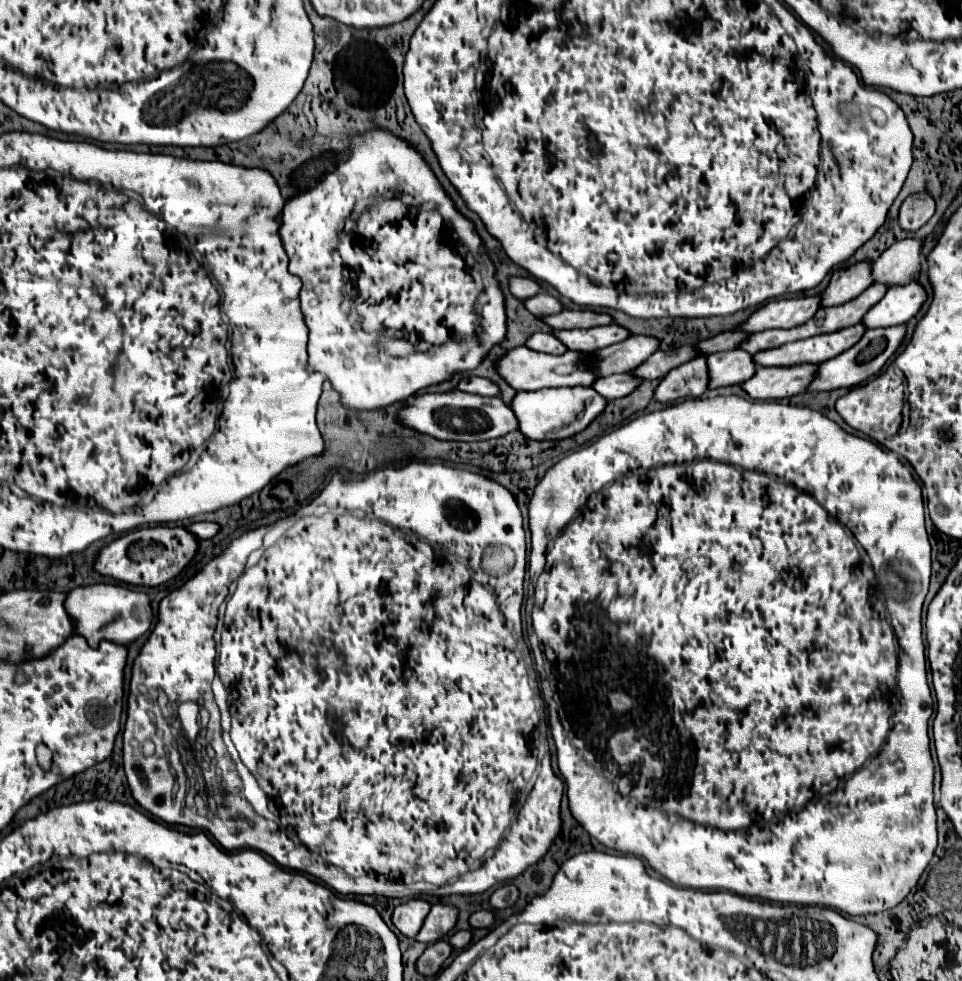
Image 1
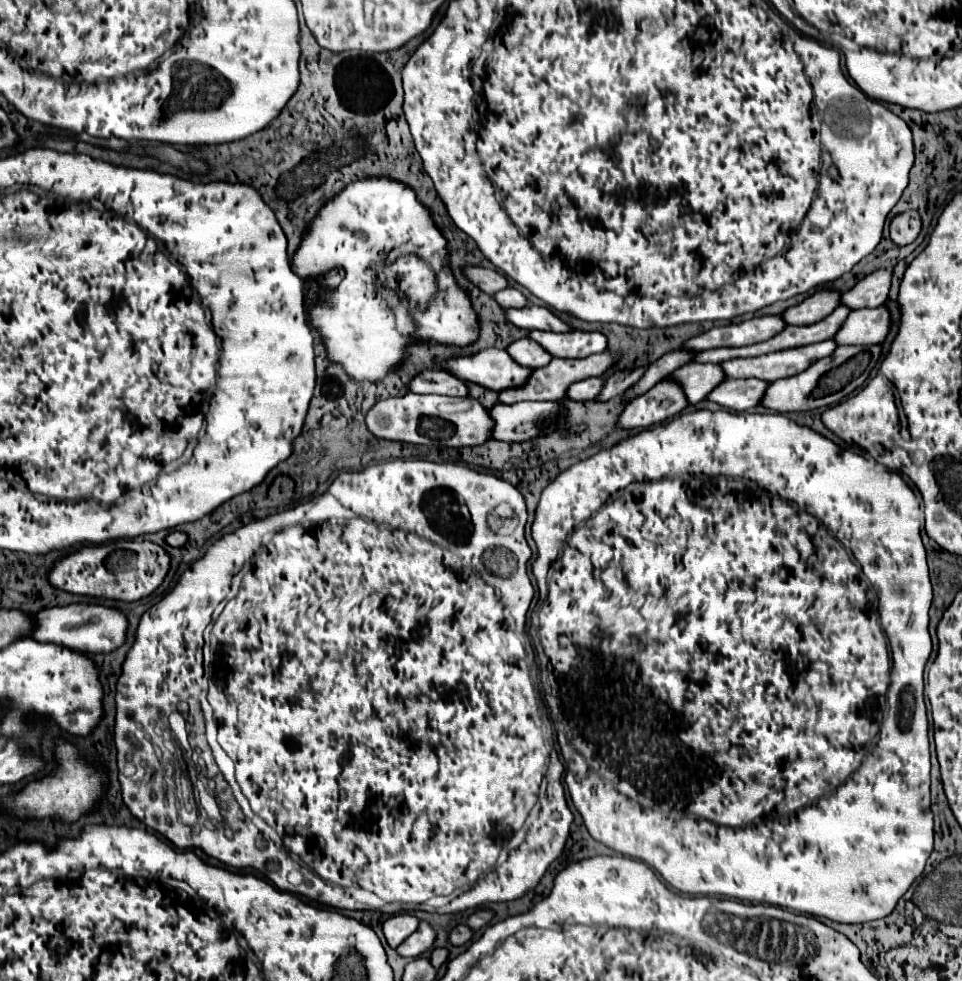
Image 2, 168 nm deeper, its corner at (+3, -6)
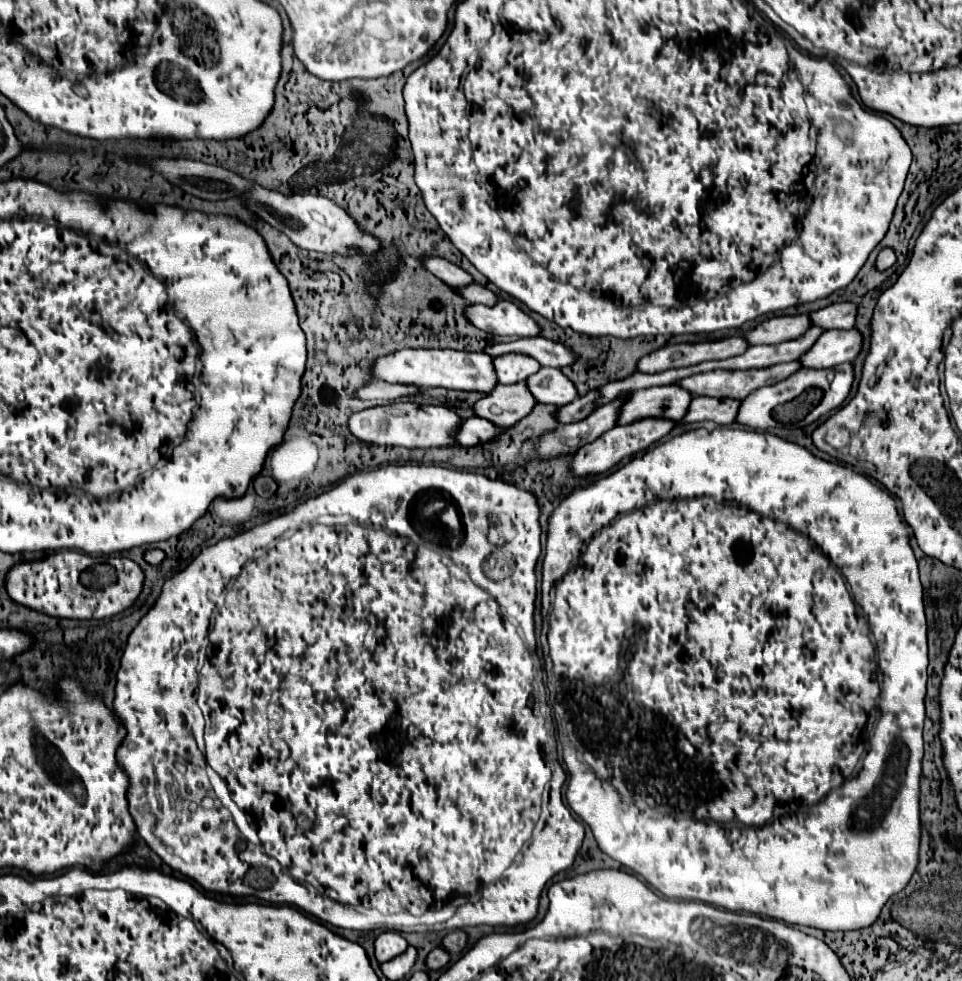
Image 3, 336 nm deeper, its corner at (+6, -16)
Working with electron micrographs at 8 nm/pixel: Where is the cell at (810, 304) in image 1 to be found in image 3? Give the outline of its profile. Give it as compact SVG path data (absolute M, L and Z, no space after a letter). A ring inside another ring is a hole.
M723 338L715 342L695 342L695 344L669 344L663 346L649 356L641 358L637 364L639 372L655 374L669 368L683 368L693 366L705 360L725 360L731 356L739 356L749 348L745 338Z

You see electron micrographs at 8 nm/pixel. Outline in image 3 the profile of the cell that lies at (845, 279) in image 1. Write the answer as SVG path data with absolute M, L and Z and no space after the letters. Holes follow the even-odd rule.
M809 314L777 316L755 326L745 338L749 340L749 344L781 344L805 334L805 330L809 328Z

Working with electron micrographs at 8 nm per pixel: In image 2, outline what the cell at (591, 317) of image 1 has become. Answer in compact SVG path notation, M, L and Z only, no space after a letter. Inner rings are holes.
M524 306L524 308L506 308L504 316L518 328L524 330L550 330L550 332L568 332L572 330L566 322L554 316L544 306Z

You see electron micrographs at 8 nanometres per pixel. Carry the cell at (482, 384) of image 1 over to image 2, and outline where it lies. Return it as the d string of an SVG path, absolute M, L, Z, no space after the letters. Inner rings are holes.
M422 370L406 386L410 392L418 394L448 394L448 396L468 396L466 384L462 384L452 374L448 376L442 370Z

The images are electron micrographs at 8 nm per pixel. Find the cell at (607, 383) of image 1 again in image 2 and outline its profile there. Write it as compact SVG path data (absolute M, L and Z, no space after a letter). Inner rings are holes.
M584 378L580 382L574 382L568 386L566 396L572 400L594 400L600 390L602 390L602 380L600 378Z

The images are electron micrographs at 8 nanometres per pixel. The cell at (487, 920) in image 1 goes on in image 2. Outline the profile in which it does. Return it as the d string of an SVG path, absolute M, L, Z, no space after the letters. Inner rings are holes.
M466 924L454 926L452 932L448 934L448 942L450 942L452 946L462 946L462 944L470 942L470 938L472 938L472 930L470 930Z

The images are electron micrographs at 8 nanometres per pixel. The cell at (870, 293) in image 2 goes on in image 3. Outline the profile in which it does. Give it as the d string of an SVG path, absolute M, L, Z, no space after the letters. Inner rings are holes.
M855 302L831 304L831 306L811 314L813 326L821 326L825 330L831 330L831 328L839 328L839 330L855 328L855 320L857 320L857 304Z

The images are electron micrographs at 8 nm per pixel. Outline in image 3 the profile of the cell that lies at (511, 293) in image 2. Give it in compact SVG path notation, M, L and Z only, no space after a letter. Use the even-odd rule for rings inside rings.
M471 284L467 288L457 290L469 304L485 304L485 306L493 306L499 302L499 296L495 292L491 292L489 288L481 286L481 284Z

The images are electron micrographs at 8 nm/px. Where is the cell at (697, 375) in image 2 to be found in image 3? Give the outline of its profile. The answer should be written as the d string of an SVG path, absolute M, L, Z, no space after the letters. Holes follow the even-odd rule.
M679 384L651 386L635 390L623 404L617 424L631 424L645 416L663 416L671 420L685 418L685 412L693 400L693 394L685 392Z

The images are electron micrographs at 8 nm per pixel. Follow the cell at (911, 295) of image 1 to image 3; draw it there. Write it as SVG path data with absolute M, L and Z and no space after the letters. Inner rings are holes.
M857 328L851 330L827 330L819 336L801 364L805 368L833 368L843 362L853 362L863 348L863 334Z

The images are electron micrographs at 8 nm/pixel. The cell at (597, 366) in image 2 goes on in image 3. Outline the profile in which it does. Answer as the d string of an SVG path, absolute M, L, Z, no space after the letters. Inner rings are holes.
M525 382L521 384L497 384L491 394L481 398L473 410L477 416L491 420L493 424L501 428L509 428L517 424L517 420L529 416L533 412L533 406L537 400L533 400L533 394L529 388L525 388Z

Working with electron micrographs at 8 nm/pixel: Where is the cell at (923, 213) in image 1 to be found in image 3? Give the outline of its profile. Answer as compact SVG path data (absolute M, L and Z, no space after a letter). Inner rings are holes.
M883 248L877 256L877 270L887 270L897 262L897 254L893 248Z

